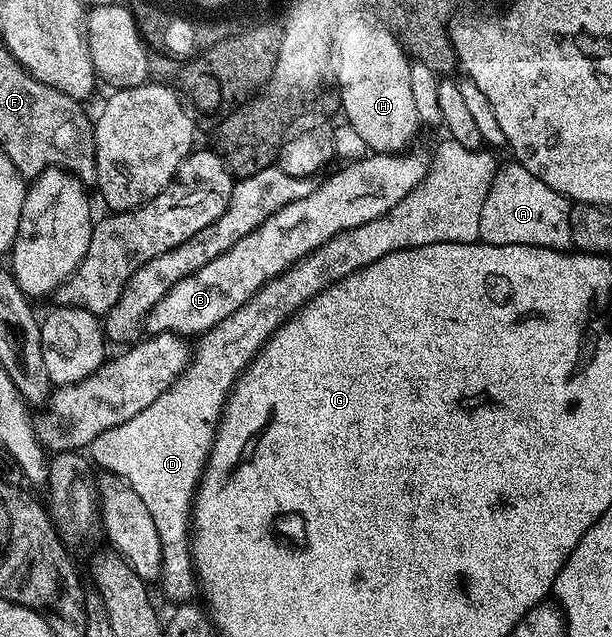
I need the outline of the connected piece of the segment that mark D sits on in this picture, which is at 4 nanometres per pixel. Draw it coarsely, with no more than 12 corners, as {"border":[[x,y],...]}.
{"border":[[443,140],[385,216],[333,236],[202,335],[94,465],[149,508],[172,603],[224,407],[305,303],[381,256],[480,241],[497,163]]}

